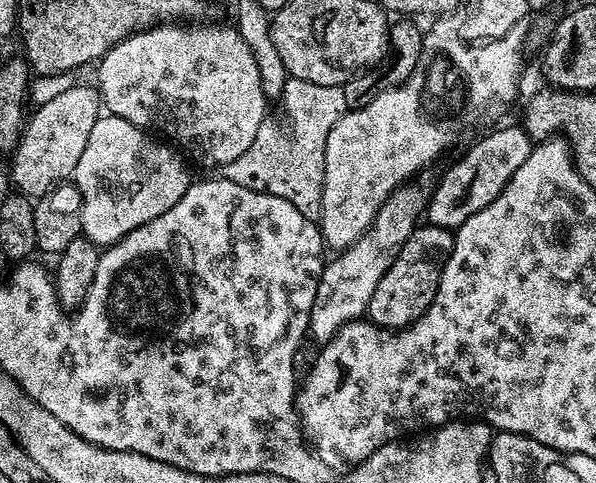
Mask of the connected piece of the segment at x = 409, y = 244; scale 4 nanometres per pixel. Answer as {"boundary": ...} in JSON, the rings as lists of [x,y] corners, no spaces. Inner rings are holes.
{"boundary":[[[431,225],[417,226],[410,237],[396,252],[390,269],[378,281],[374,289],[374,297],[370,297],[366,315],[378,327],[383,327],[393,333],[401,327],[409,327],[434,301],[438,293],[438,281],[442,277],[442,269],[452,252],[454,235],[449,228],[434,227]]]}

